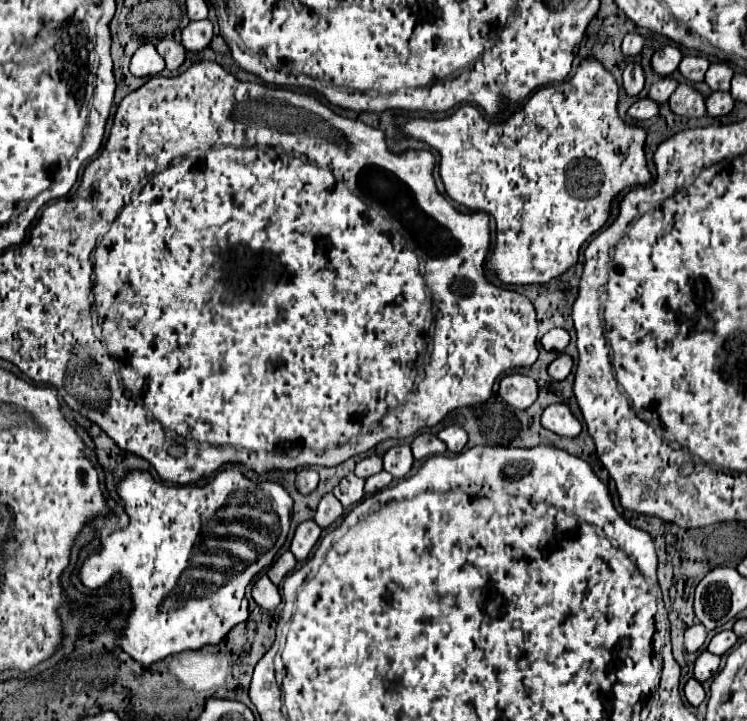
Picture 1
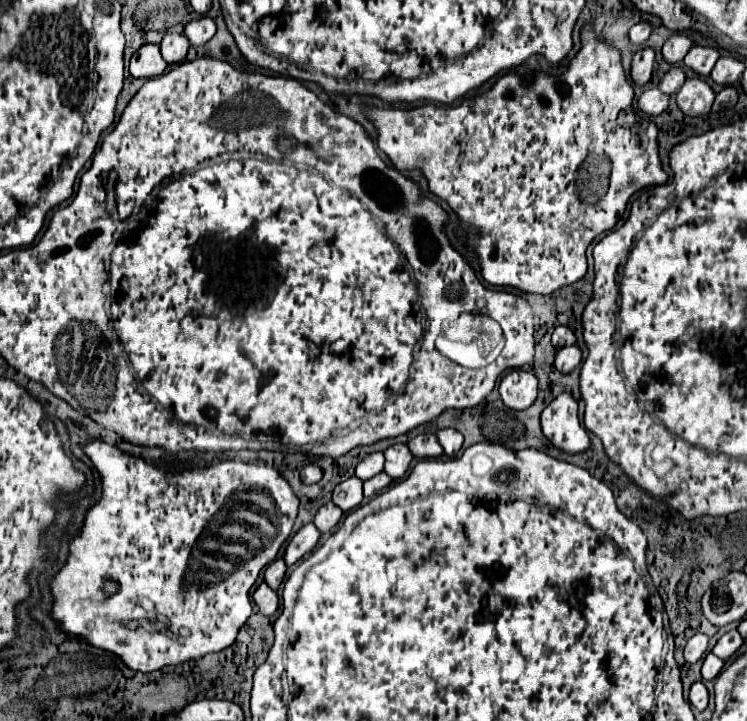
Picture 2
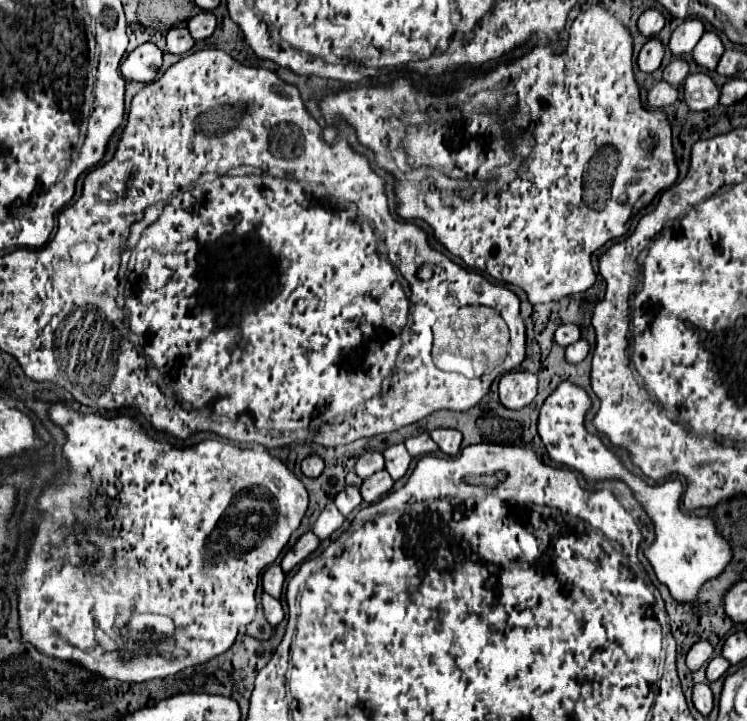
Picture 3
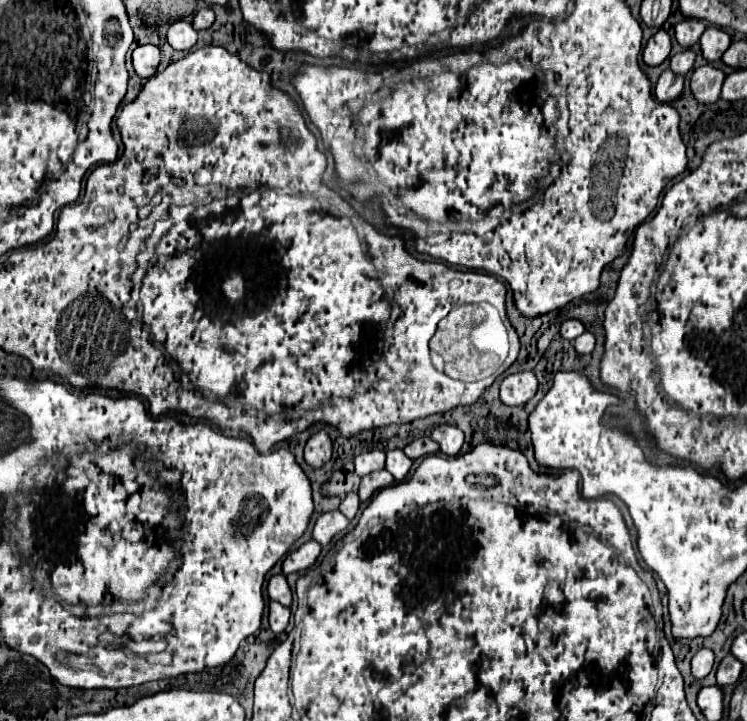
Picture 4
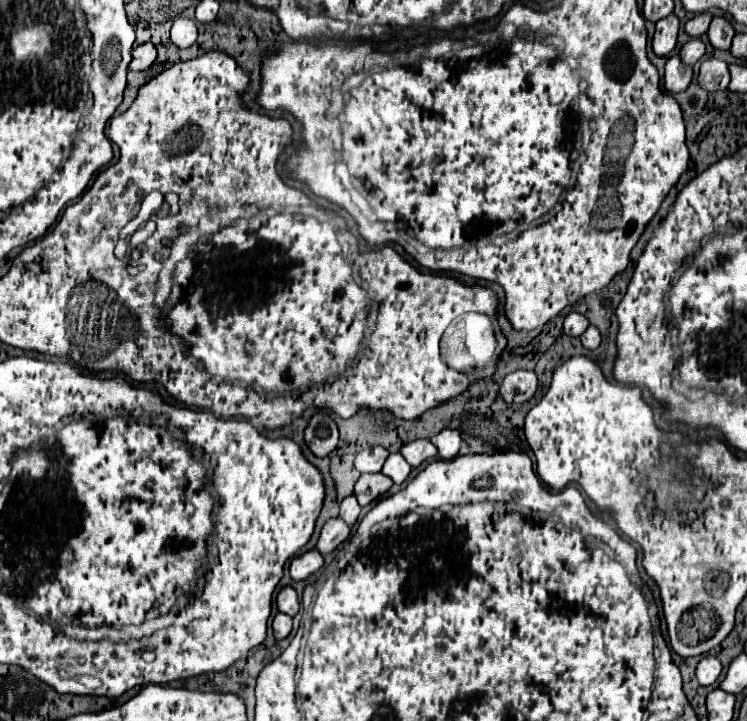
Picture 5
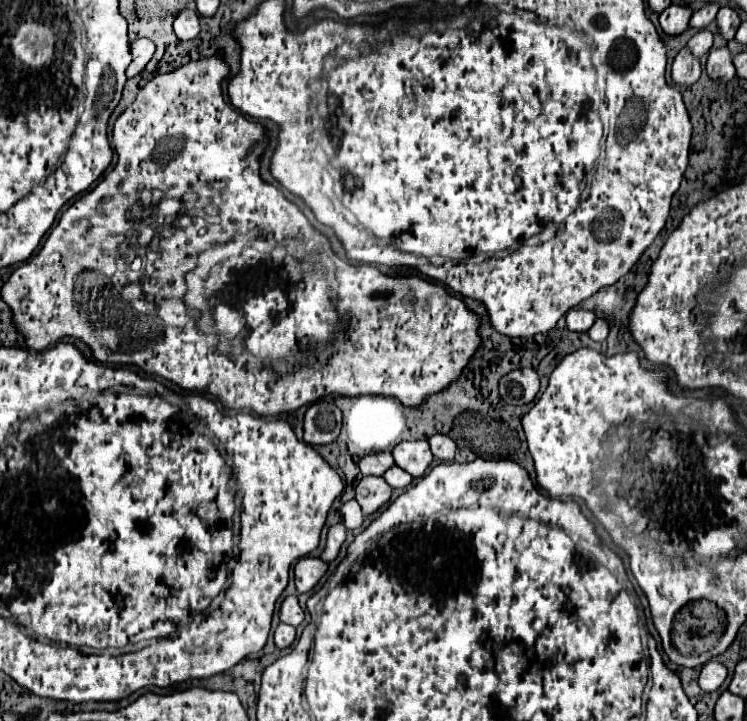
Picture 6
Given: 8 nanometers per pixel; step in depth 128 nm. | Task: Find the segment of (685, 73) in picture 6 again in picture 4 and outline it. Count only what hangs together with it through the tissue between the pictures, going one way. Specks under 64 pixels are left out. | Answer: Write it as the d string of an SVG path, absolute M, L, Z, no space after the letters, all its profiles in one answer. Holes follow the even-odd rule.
M664 70L656 82L654 94L660 102L672 102L682 94L682 88L684 88L684 78L674 74L672 70Z

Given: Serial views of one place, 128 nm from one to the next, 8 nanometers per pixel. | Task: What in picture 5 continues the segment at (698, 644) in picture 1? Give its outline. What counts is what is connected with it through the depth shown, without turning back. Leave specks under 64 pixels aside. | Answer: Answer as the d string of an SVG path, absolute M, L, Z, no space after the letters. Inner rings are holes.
M712 654L704 656L704 658L698 662L698 666L696 666L696 678L698 678L698 682L700 682L702 686L714 684L716 678L720 676L720 672L722 672L722 664L720 664L720 660L718 660L716 656L712 656Z

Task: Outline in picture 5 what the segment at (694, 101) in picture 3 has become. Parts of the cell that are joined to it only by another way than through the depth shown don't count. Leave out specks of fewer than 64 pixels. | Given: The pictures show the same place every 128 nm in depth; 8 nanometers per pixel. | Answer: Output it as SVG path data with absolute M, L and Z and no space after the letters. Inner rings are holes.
M712 58L700 64L700 72L698 72L700 88L708 92L718 92L718 90L726 90L728 82L730 82L730 74L726 62Z

